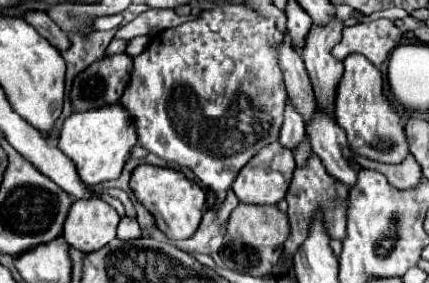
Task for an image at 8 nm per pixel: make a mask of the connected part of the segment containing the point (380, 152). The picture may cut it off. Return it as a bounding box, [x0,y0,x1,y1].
[335,55,409,163]

